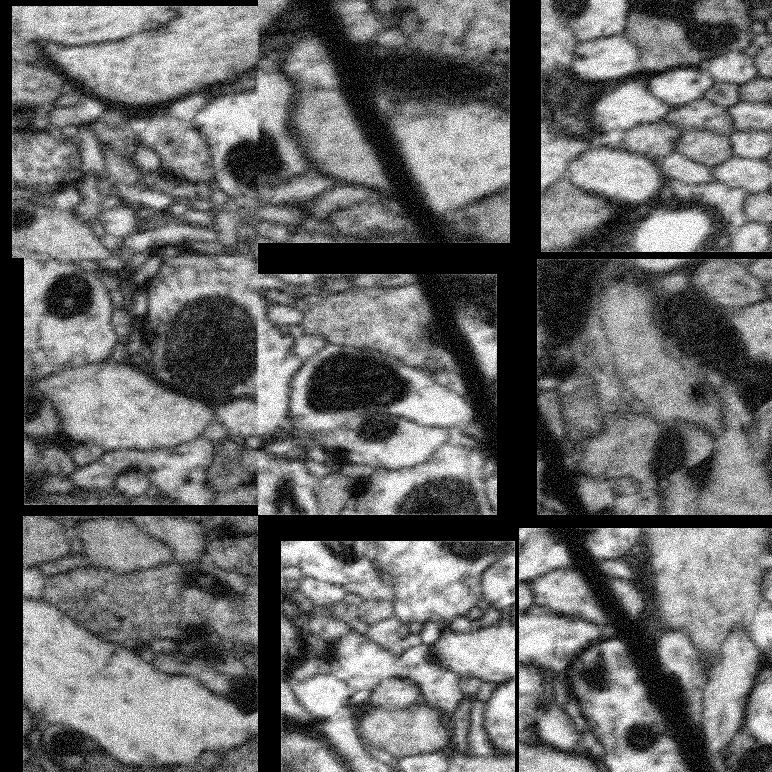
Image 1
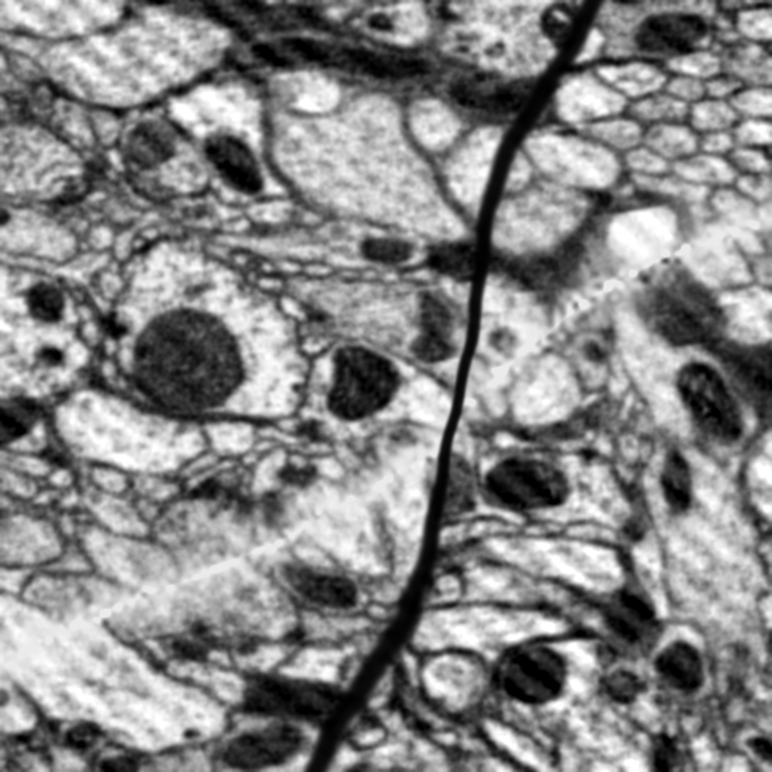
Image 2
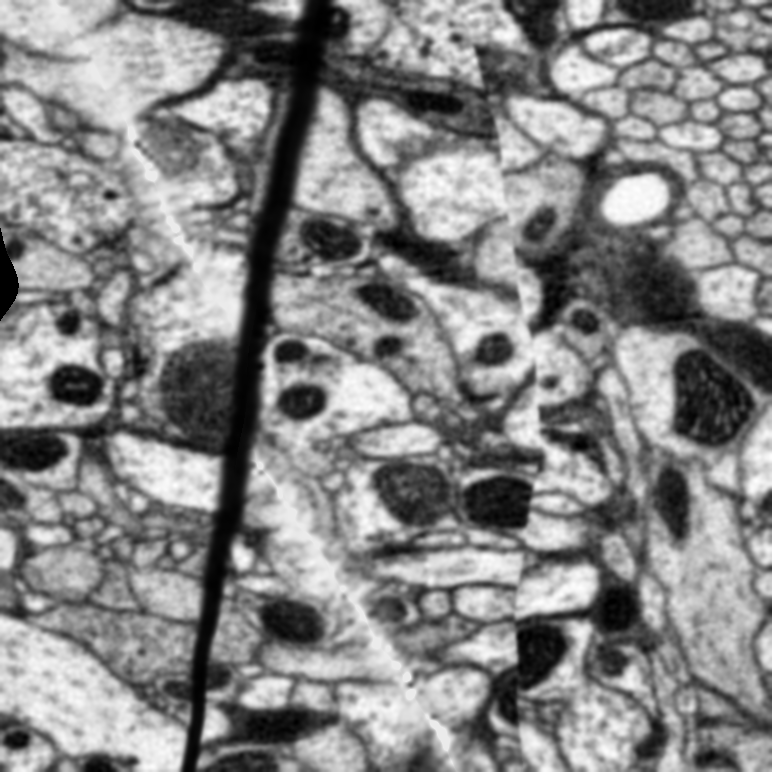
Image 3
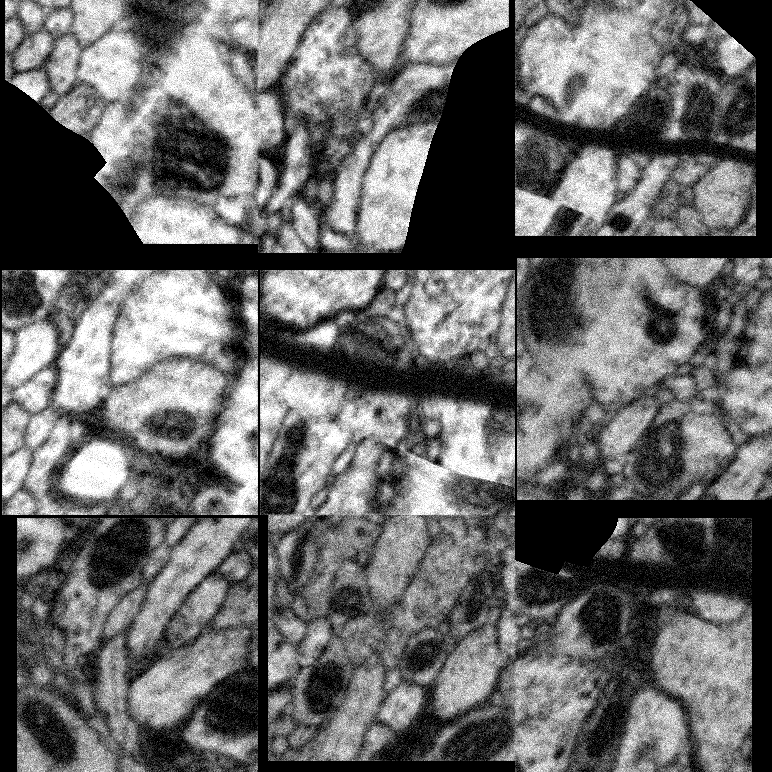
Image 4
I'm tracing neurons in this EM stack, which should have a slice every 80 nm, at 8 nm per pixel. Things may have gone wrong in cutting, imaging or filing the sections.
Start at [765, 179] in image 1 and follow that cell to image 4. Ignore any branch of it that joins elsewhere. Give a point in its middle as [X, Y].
[9, 477]

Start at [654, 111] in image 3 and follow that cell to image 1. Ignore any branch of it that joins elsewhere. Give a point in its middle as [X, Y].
[712, 149]

